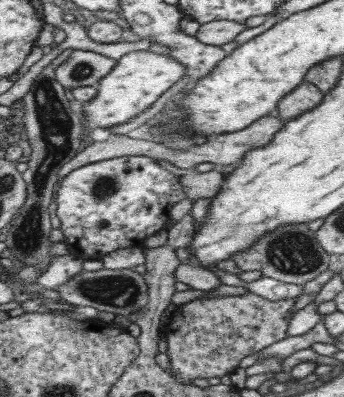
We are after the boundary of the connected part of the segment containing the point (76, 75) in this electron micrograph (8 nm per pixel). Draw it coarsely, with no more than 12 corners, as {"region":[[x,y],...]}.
{"region":[[72,50],[55,69],[65,88],[95,86],[115,62]]}

